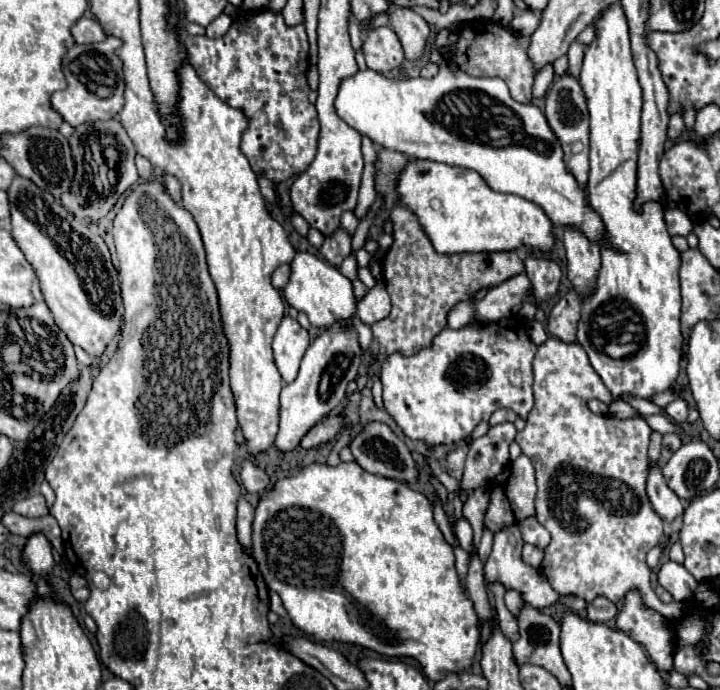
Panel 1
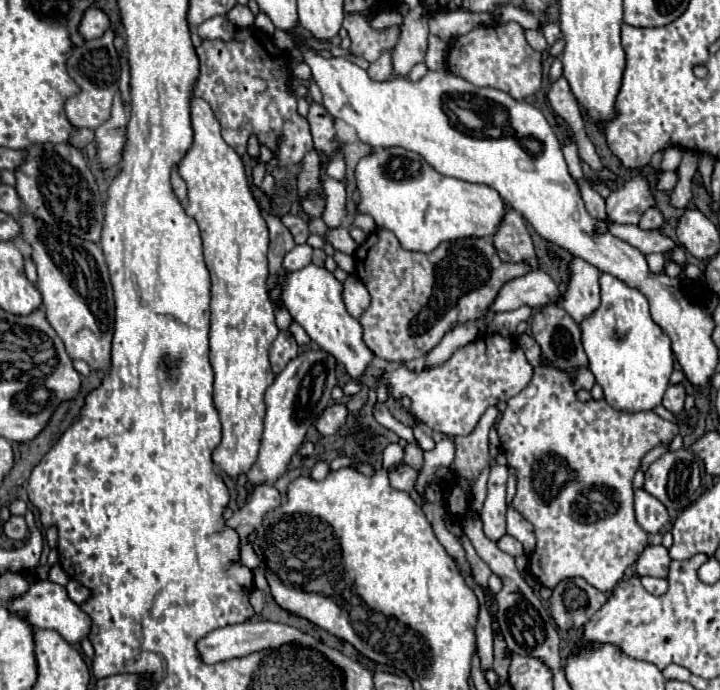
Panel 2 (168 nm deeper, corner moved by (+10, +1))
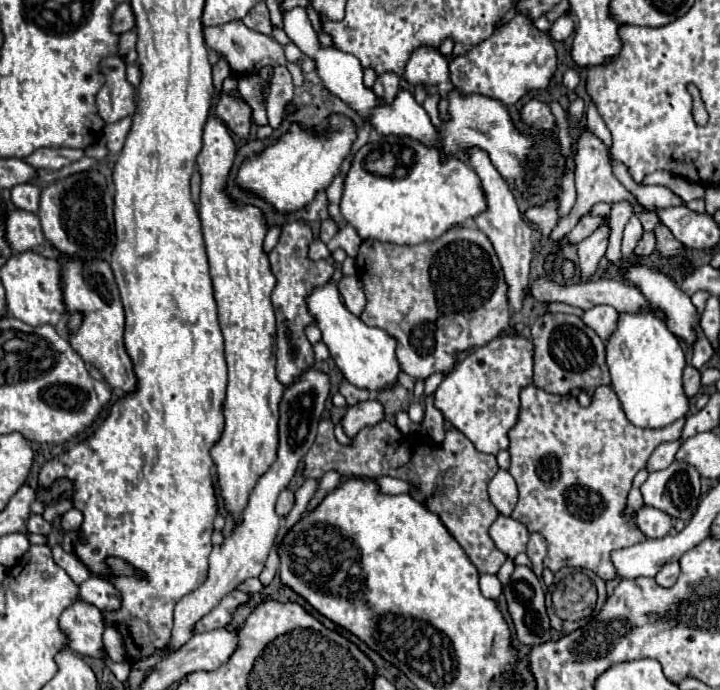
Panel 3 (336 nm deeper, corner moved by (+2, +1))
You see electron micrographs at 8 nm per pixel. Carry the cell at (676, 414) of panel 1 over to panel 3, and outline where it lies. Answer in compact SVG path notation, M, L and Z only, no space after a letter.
M686 366L684 370L684 392L686 392L686 398L694 398L700 390L700 372L692 366Z

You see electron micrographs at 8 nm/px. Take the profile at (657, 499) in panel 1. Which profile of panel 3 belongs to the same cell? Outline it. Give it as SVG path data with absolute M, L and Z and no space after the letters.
M644 504L636 512L636 524L648 538L662 538L662 536L666 536L670 532L672 518L666 512Z

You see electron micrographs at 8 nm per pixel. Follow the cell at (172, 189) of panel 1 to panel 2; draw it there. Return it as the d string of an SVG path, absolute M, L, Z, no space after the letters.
M174 172L174 174L172 174L172 188L174 188L174 192L176 192L178 200L180 200L182 204L186 204L186 182L180 178L180 174L178 174L178 172Z

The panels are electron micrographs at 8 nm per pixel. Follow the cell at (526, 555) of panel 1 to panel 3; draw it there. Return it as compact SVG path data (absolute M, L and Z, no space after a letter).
M498 516L490 526L490 538L498 546L498 550L502 550L508 558L514 558L516 554L526 550L528 536L530 532L526 530L526 526L522 526L514 518Z

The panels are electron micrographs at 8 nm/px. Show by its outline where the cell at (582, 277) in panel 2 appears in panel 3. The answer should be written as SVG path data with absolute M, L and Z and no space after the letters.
M606 304L584 310L584 314L582 314L582 322L586 326L590 326L602 340L610 338L610 334L614 332L616 318L618 318L618 312L612 306L606 306Z

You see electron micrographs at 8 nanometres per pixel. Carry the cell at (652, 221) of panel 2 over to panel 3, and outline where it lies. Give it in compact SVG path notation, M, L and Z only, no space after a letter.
M650 230L650 232L644 232L644 236L642 236L642 240L638 242L634 254L636 254L638 258L646 258L646 256L652 254L654 248L656 248L656 234Z

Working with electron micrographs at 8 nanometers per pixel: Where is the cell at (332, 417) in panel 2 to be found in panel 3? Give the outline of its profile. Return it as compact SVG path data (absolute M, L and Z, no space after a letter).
M366 400L346 410L346 414L342 416L342 428L346 436L354 438L360 432L360 428L372 426L380 420L382 420L382 404L378 400Z

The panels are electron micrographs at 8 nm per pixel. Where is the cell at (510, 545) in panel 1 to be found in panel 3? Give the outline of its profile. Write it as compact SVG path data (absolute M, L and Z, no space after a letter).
M508 470L496 472L496 476L488 484L488 494L490 494L490 502L496 506L496 510L502 516L512 514L512 510L518 502L518 490L516 490L516 482Z

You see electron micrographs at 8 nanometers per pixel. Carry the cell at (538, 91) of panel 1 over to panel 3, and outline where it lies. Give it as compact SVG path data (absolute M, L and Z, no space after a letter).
M566 14L566 16L560 16L552 26L550 26L550 38L552 40L556 40L556 42L562 42L562 40L566 40L570 34L574 32L574 22L572 22L572 18Z

